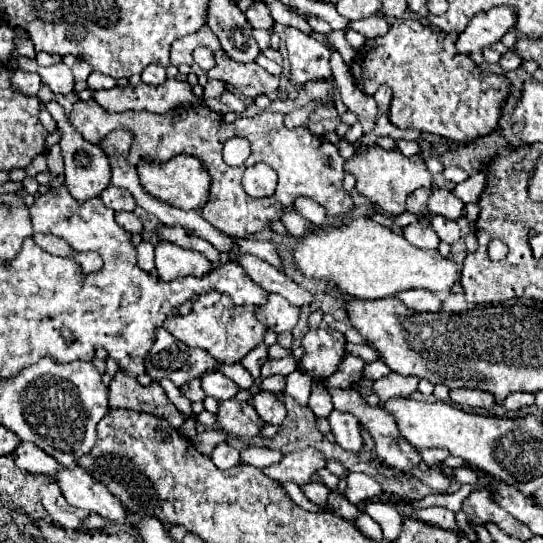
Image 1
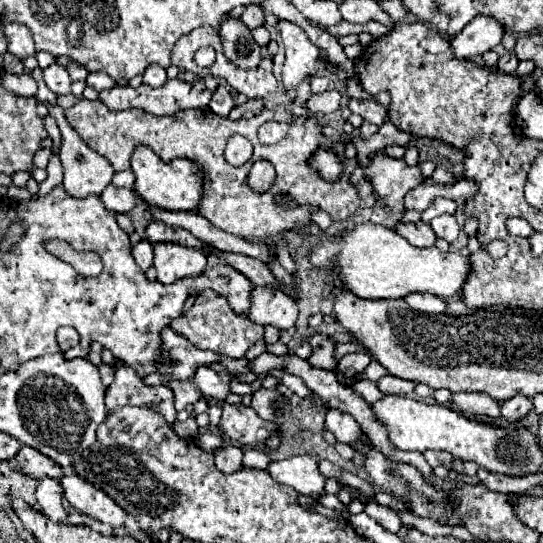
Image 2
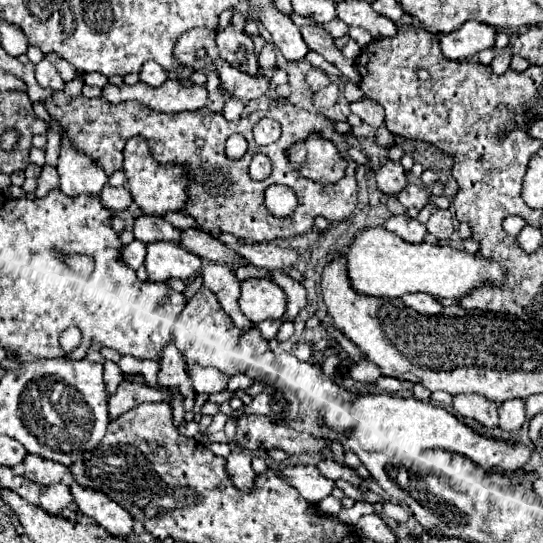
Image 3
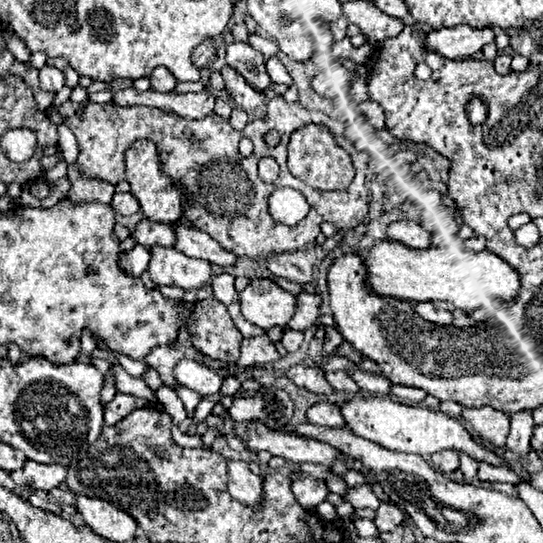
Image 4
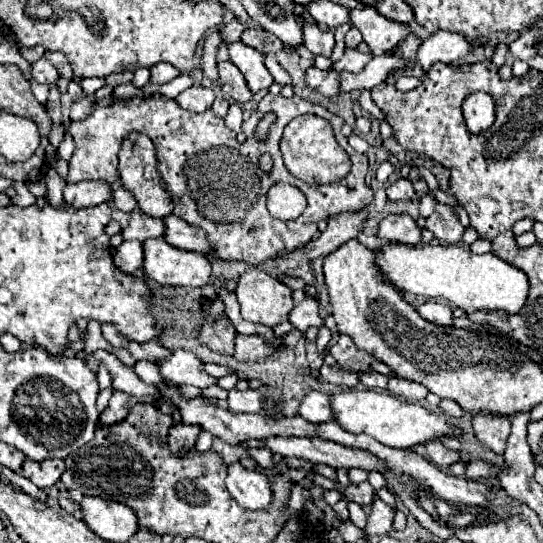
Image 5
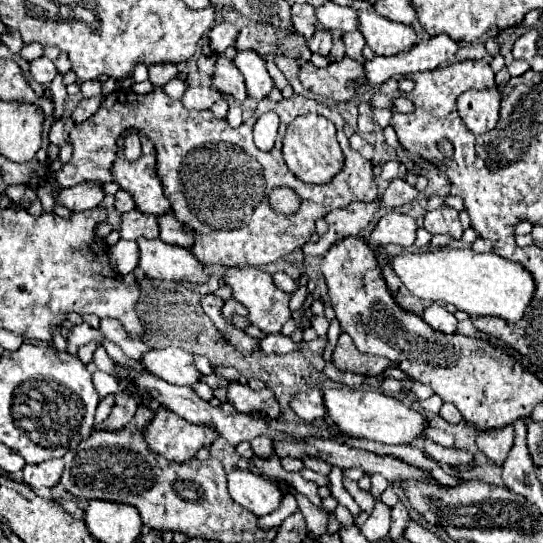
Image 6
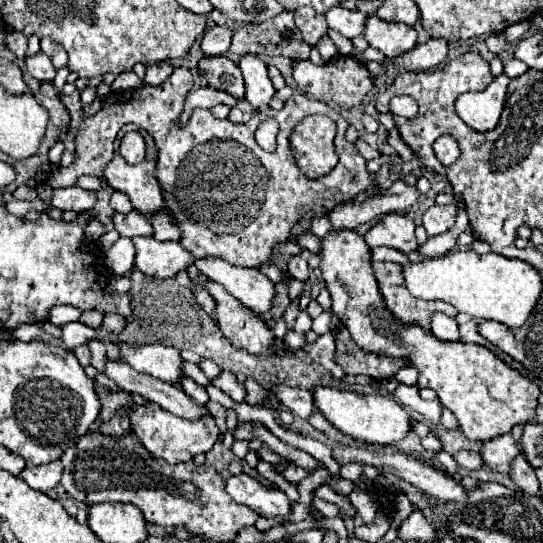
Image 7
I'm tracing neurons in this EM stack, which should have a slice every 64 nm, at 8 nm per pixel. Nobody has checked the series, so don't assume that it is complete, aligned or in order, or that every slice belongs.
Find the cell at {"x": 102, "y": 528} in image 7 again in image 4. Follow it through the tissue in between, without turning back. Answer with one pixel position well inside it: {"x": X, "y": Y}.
{"x": 115, "y": 526}

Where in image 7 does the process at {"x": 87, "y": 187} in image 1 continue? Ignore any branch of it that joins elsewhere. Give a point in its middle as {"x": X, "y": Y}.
{"x": 73, "y": 198}

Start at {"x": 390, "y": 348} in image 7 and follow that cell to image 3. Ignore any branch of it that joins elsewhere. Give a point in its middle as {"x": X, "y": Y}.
{"x": 486, "y": 354}

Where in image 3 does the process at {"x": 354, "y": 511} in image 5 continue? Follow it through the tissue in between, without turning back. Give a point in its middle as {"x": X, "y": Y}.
{"x": 371, "y": 527}

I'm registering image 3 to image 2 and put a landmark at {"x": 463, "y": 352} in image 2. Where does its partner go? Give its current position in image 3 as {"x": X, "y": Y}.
{"x": 458, "y": 350}

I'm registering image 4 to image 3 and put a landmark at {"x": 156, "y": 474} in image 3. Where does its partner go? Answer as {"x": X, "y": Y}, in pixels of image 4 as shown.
{"x": 153, "y": 477}

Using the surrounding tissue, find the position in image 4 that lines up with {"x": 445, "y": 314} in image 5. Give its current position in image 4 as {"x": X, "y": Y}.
{"x": 448, "y": 319}

